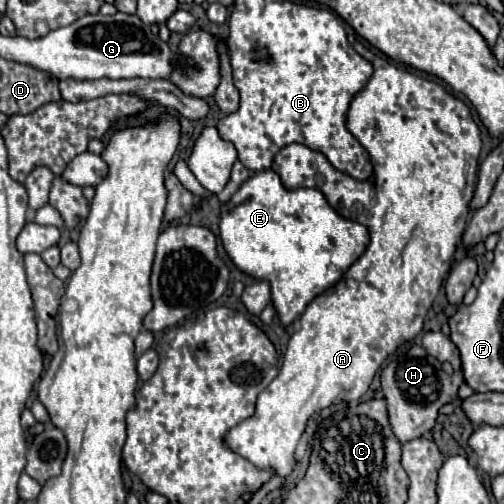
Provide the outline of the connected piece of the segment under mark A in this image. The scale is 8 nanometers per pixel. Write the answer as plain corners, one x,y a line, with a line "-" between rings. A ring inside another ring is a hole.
356,42
354,50
374,66
370,82
352,100
348,112
348,128
354,130
354,136
374,160
374,176
370,178
372,186
364,186
364,182
358,182
348,174
340,174
321,152
306,148
304,144
284,146
272,164
272,170
278,172
286,188
320,190
342,218
360,222
370,230
368,250
346,270
336,286
328,288
306,306
300,316
302,328
292,334
278,376
258,396
254,416
246,418
226,434
226,442
234,452
252,462
256,468
272,470
280,478
286,478
294,470
294,452
308,418
330,404
360,400
360,396
370,388
382,362
406,340
414,340
414,336
422,330
426,312
450,270
456,246
464,234
468,202
472,200
476,184
482,142
470,108
448,94
440,84
390,64
362,42
-
380,154
384,156
386,170
380,170

